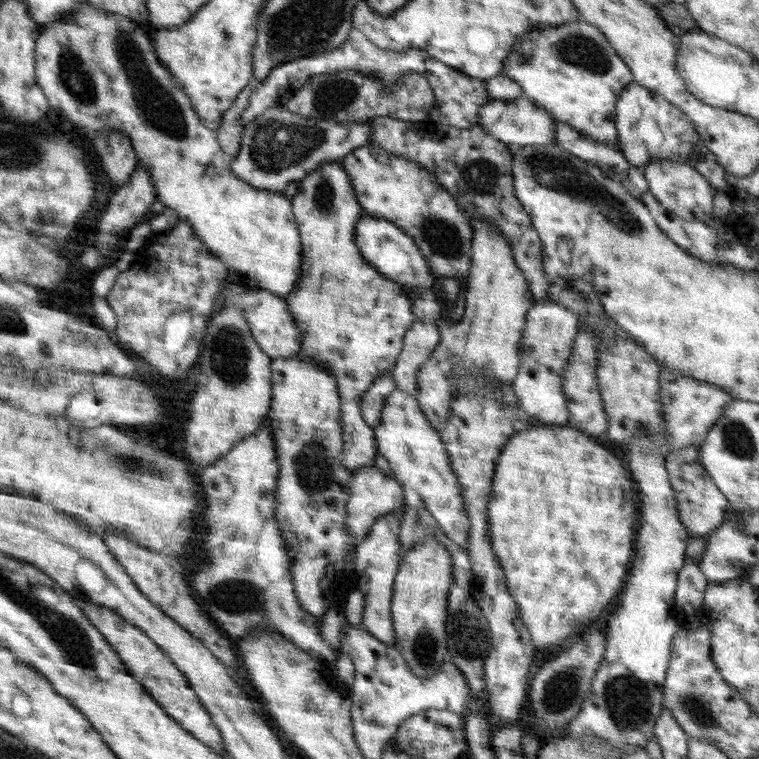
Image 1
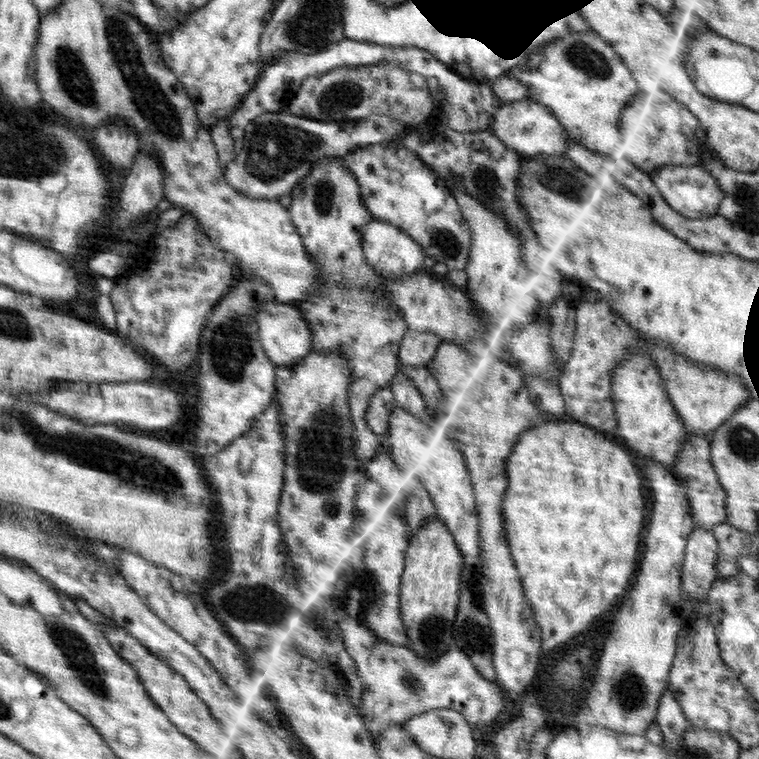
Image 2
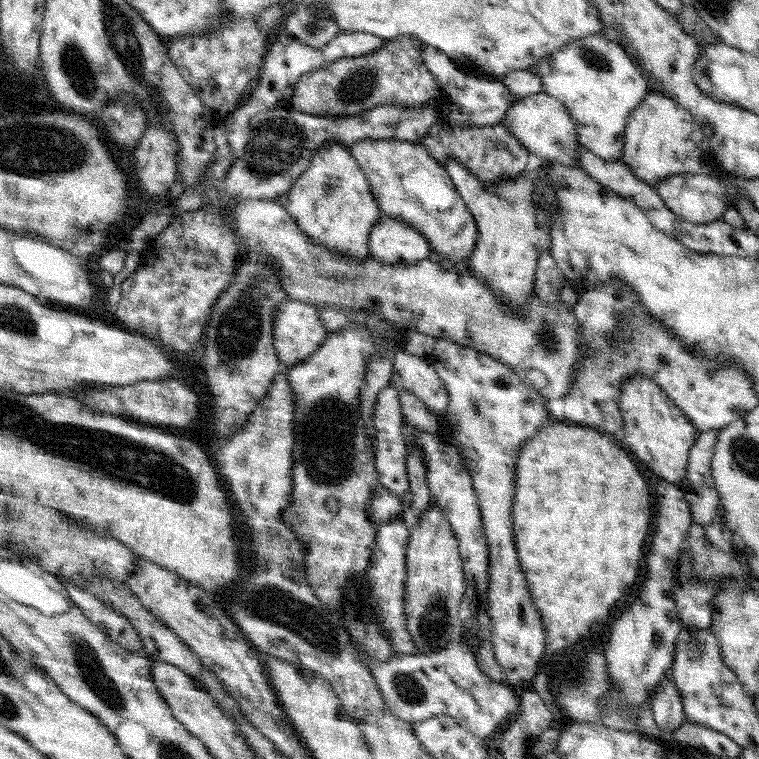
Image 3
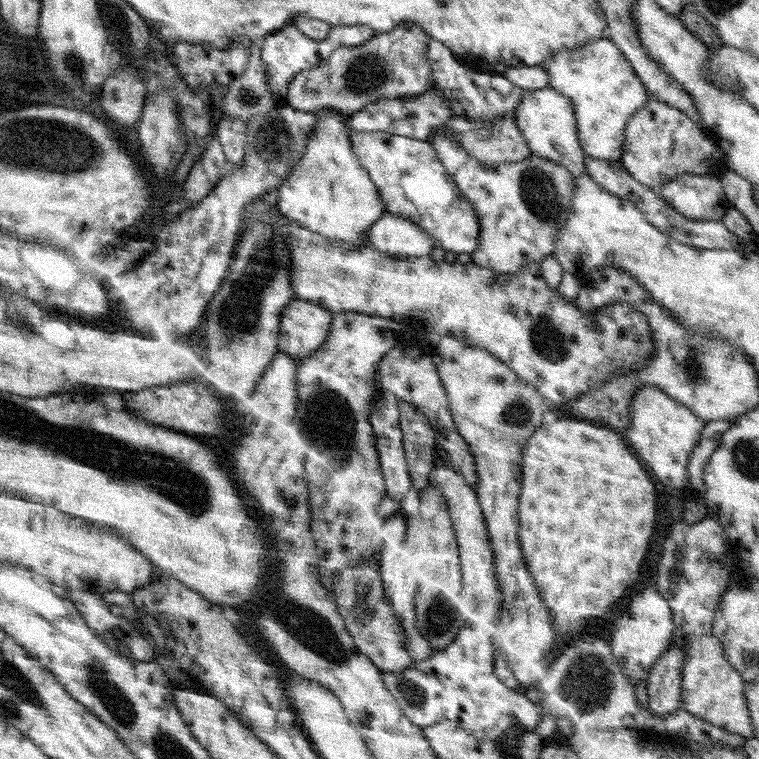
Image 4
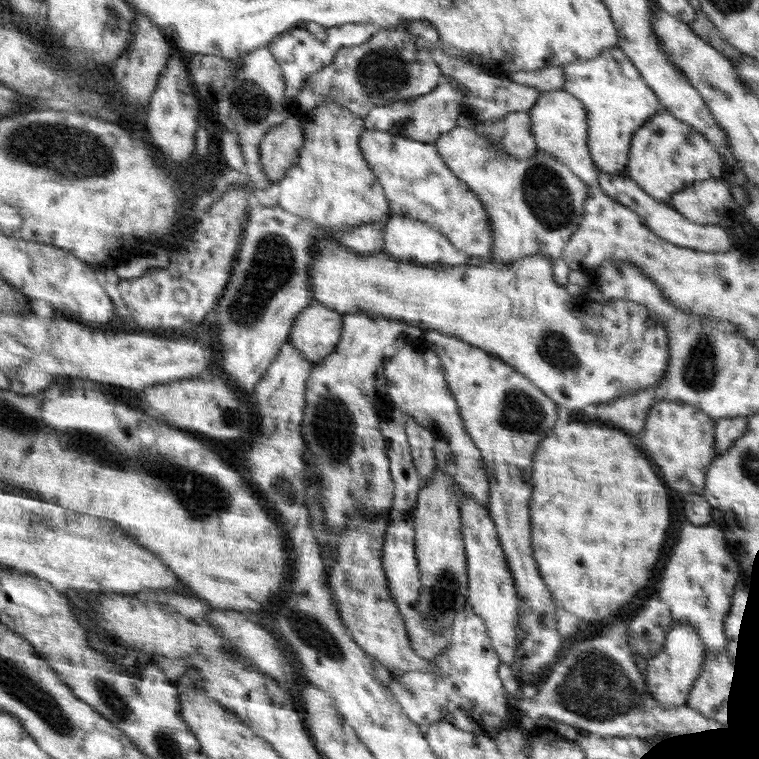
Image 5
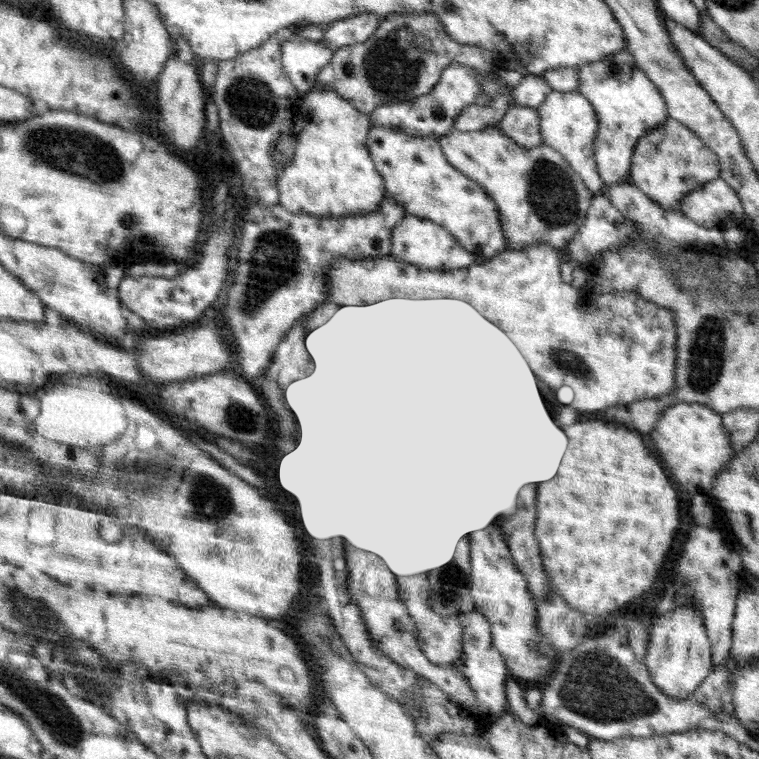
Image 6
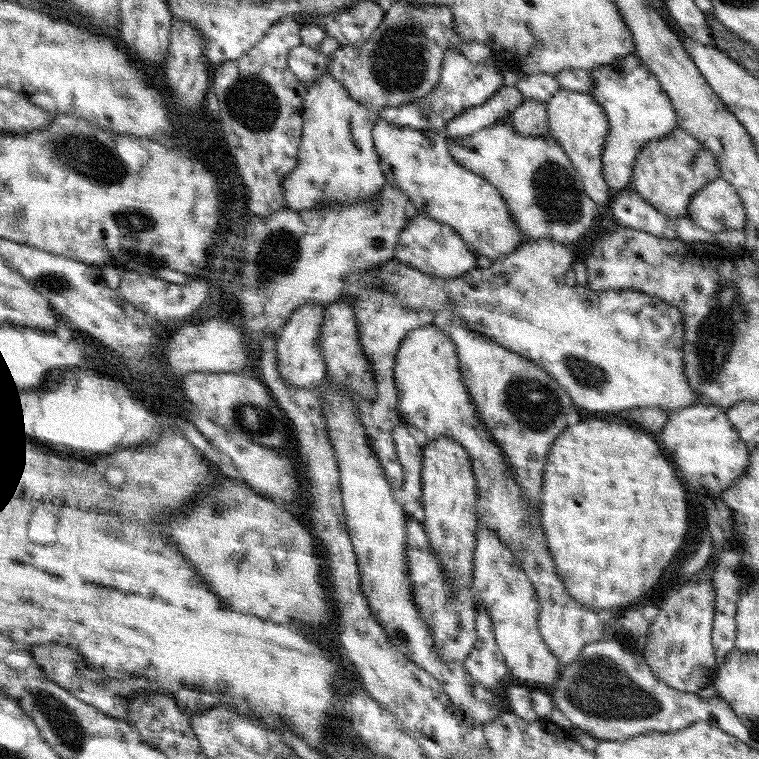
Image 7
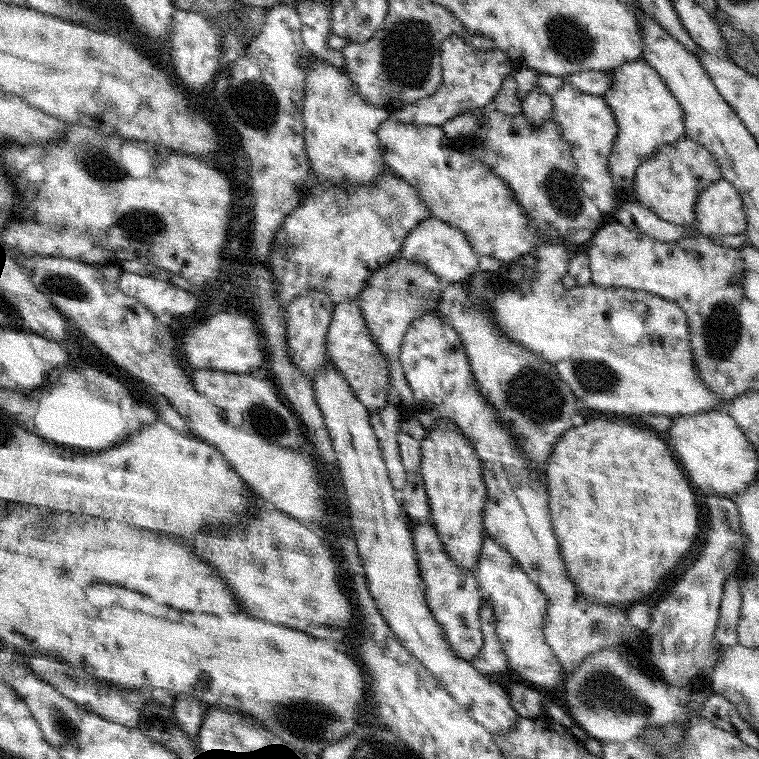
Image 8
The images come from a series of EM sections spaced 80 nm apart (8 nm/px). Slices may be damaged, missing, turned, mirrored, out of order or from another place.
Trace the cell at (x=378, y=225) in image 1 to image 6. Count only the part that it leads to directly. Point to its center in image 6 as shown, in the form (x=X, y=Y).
(x=423, y=244)

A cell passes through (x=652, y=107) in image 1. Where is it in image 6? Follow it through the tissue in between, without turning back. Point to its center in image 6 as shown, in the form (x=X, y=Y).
(x=668, y=164)

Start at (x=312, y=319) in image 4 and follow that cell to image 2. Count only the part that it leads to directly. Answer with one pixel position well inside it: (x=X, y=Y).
(x=286, y=338)

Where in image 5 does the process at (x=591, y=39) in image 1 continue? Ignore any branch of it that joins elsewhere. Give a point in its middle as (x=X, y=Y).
(x=618, y=102)

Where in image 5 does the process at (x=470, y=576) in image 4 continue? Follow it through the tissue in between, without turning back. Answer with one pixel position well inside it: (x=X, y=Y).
(x=492, y=595)

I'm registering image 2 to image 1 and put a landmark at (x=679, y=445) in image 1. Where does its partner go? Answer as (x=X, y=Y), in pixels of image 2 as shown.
(x=681, y=441)

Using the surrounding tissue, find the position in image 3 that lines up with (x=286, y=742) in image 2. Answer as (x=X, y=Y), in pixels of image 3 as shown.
(x=284, y=746)

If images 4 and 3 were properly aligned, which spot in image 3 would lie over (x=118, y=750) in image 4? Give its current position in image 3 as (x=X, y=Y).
(x=114, y=747)

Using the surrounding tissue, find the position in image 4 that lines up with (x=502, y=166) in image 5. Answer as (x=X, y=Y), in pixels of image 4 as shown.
(x=498, y=163)

